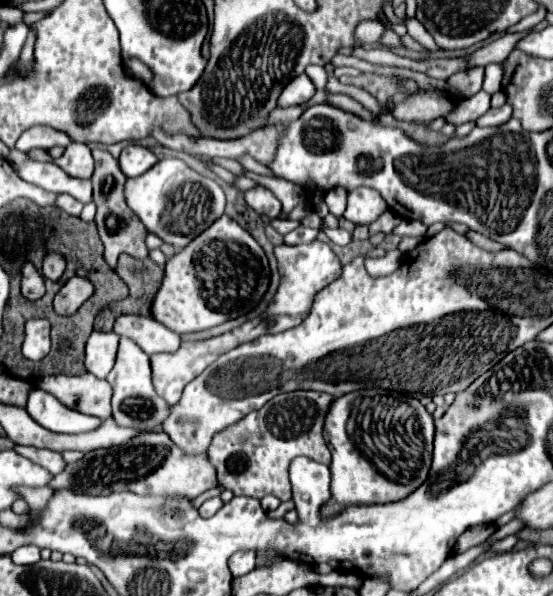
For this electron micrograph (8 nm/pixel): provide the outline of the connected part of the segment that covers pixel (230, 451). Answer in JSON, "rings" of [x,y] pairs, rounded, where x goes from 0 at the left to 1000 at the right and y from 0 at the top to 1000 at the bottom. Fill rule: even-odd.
{"rings":[[[568,654],[503,661],[470,688],[452,691],[427,711],[394,725],[373,762],[391,785],[394,812],[423,832],[456,832],[470,839],[481,829],[492,829],[506,839],[524,839],[521,779],[528,768],[561,765],[564,772],[597,779],[597,755],[582,735],[582,718],[600,674],[600,661]]]}

